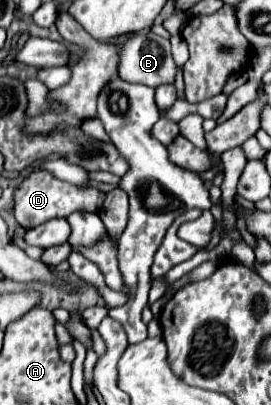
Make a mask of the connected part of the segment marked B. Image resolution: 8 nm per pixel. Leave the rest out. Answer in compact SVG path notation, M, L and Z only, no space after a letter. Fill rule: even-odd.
M133 35L121 43L119 77L127 83L157 87L171 85L177 77L171 41L155 35Z

